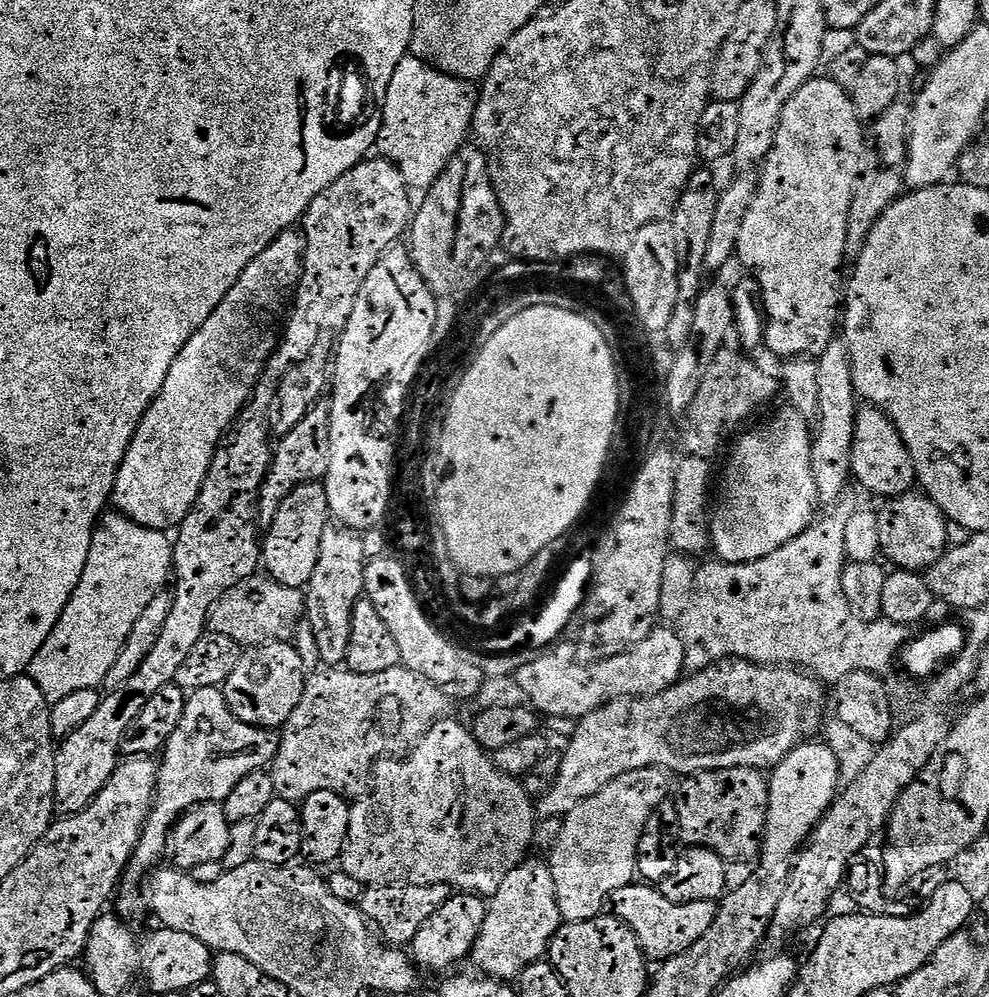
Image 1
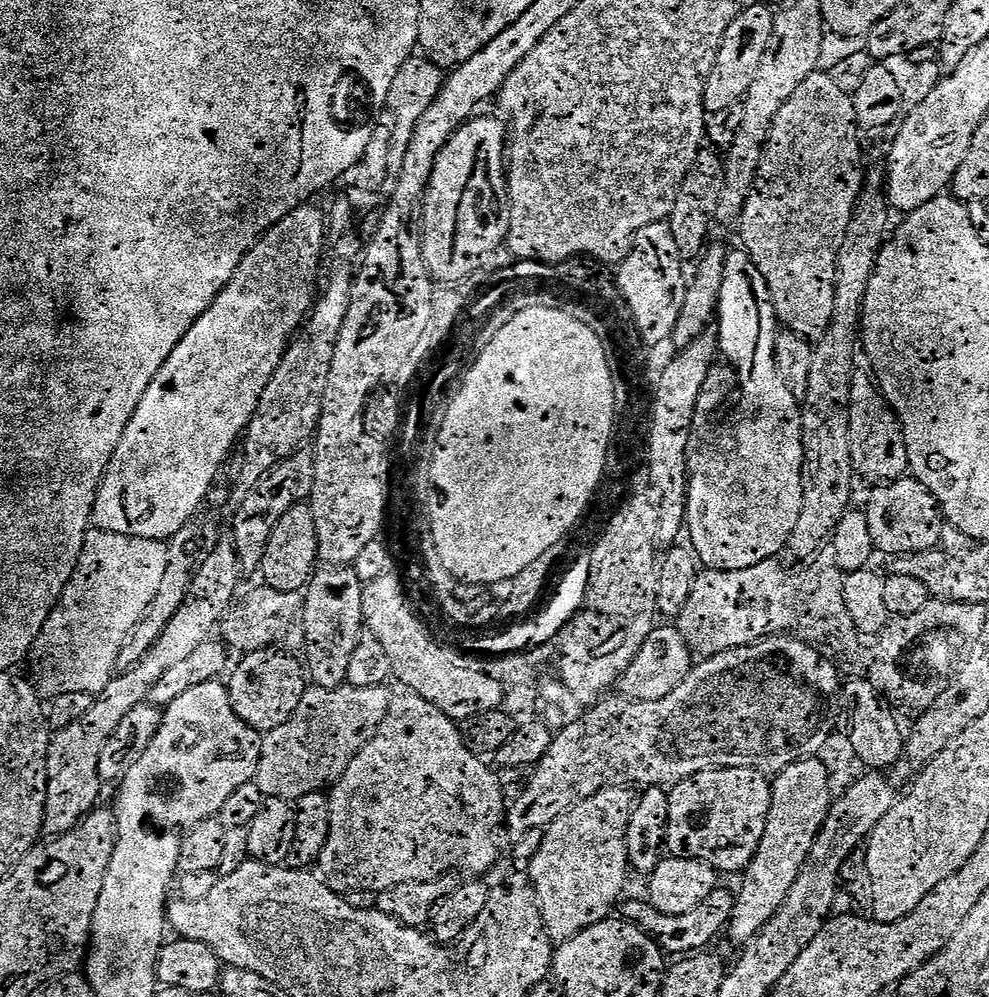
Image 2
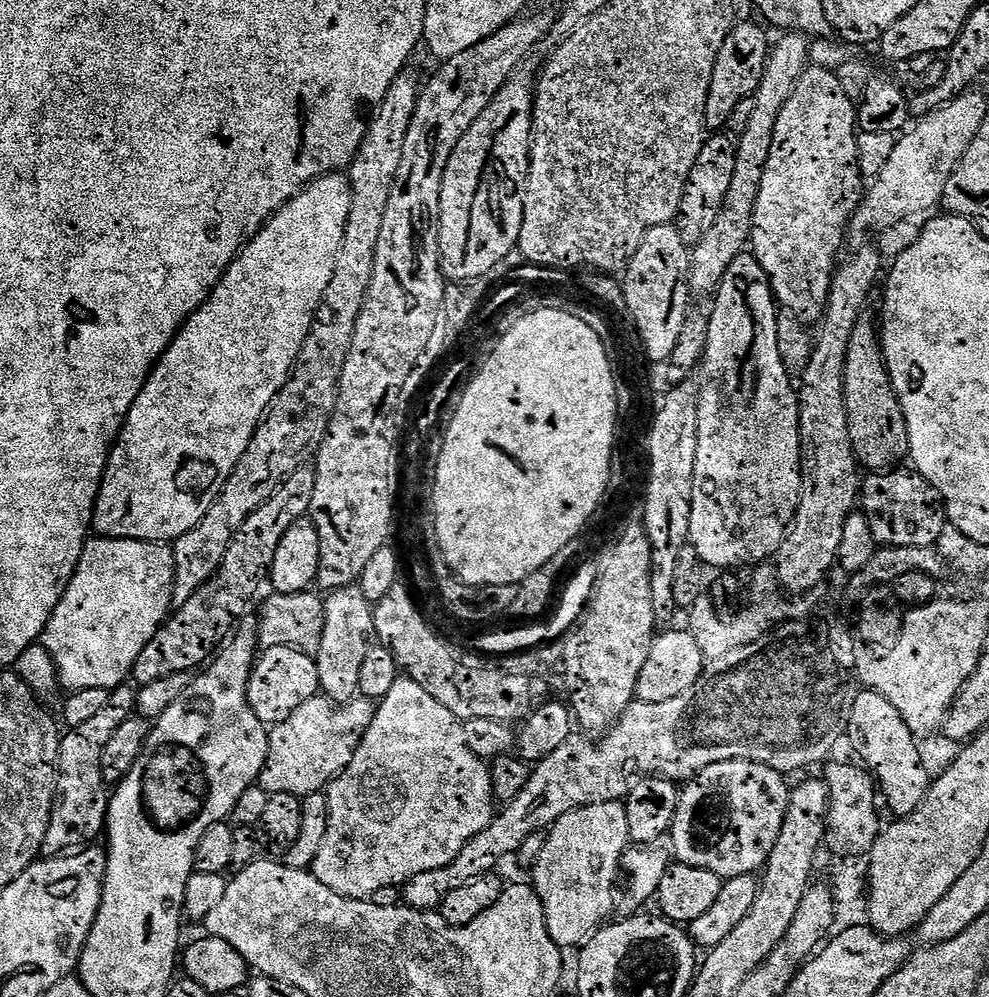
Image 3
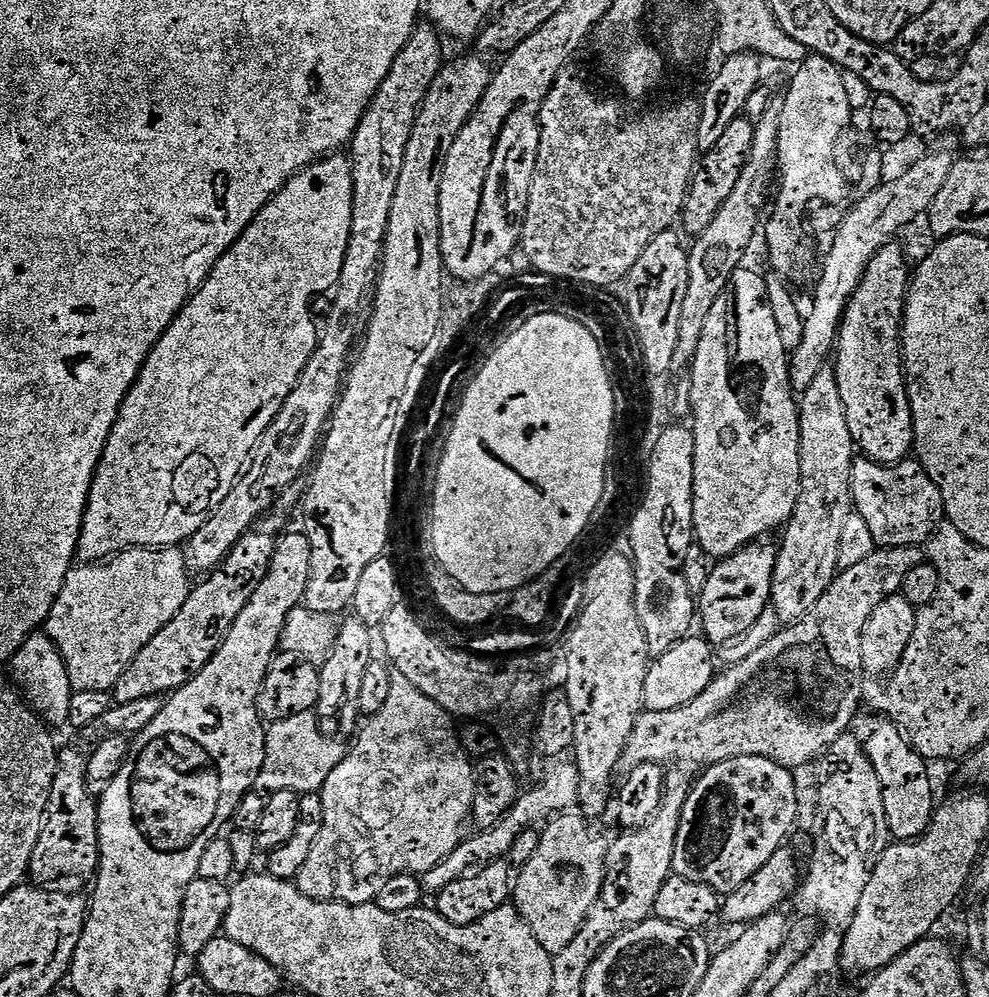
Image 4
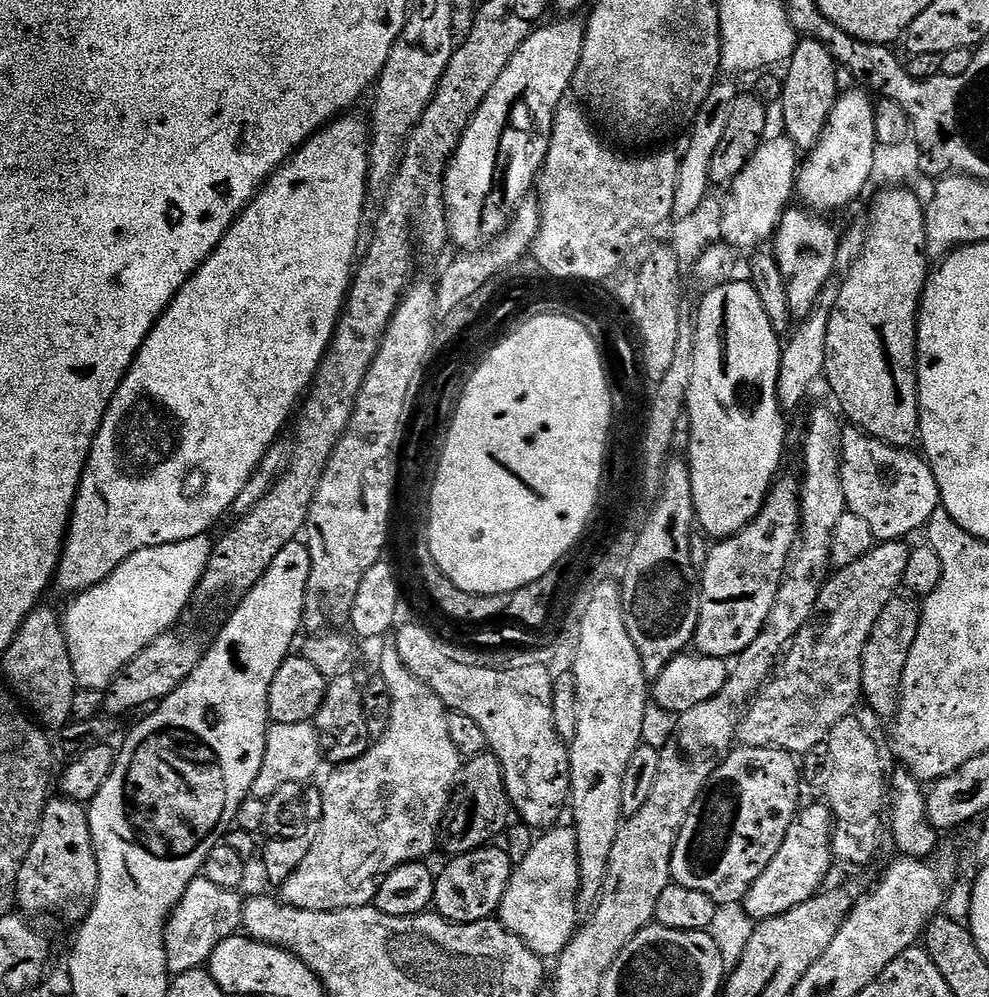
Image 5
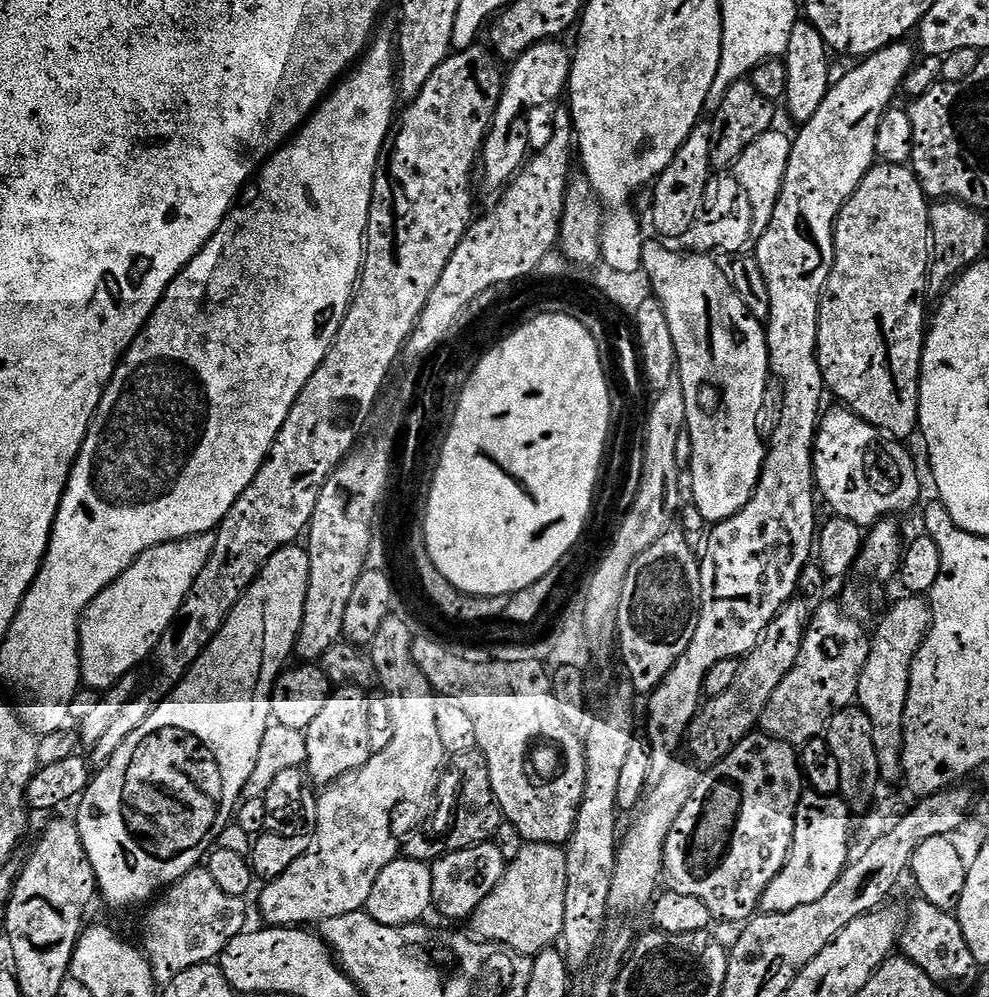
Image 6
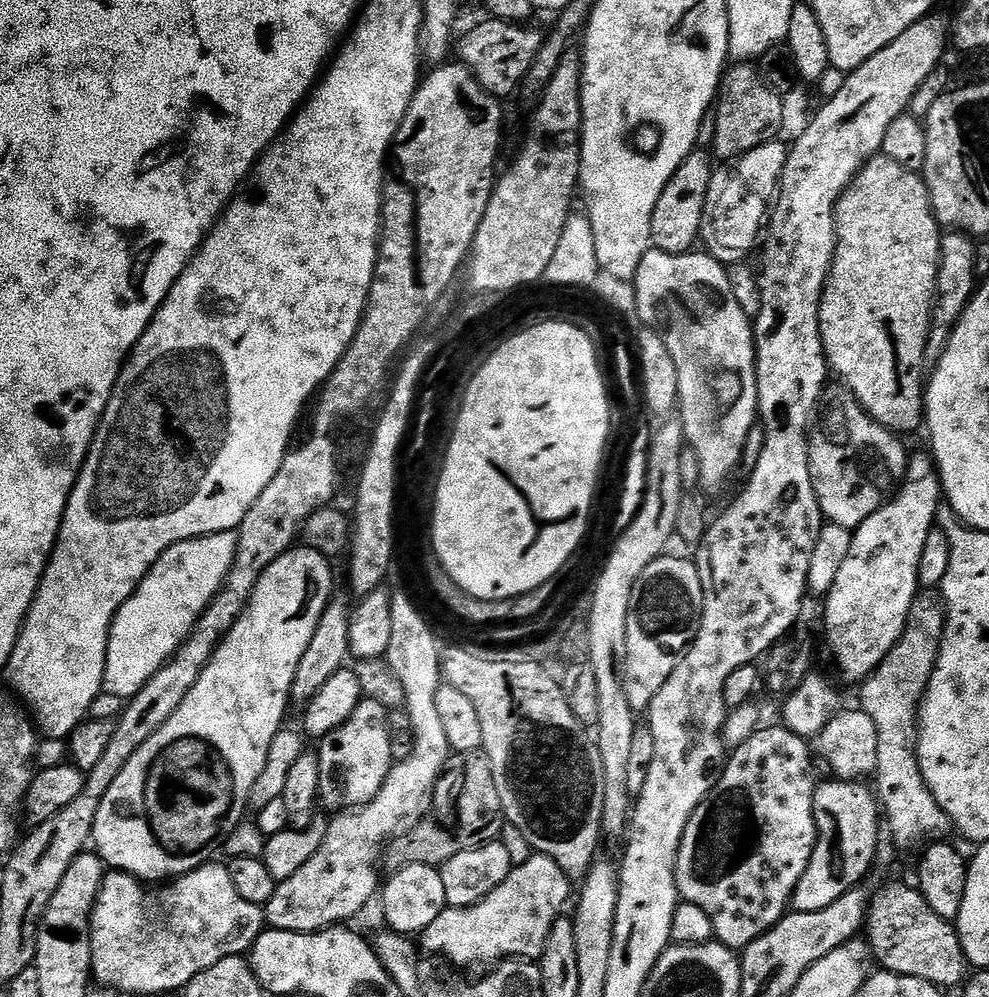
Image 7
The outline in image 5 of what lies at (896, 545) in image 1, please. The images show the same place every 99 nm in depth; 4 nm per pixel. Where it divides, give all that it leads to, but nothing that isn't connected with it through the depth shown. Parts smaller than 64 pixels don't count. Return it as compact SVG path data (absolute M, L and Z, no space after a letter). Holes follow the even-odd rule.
M855 426L843 429L840 437L840 477L847 511L870 525L877 542L903 541L904 536L925 527L934 510L941 507L938 482L923 455L894 448L861 432Z

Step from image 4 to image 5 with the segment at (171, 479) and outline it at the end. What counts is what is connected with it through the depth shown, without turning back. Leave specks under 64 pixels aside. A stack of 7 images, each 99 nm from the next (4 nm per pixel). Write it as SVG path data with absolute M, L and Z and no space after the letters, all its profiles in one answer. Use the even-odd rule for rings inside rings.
M341 114L335 120L324 125L320 131L314 133L312 137L301 146L300 151L294 153L292 159L273 172L268 177L266 183L257 192L256 197L251 200L248 207L240 213L237 220L232 223L232 229L224 235L222 242L210 254L210 258L206 258L206 262L189 278L182 286L182 290L178 290L178 294L170 302L170 306L165 310L157 320L156 325L150 330L150 334L145 338L144 344L138 350L138 354L134 358L134 362L130 366L130 370L124 376L124 381L118 386L118 390L114 394L114 398L108 403L106 414L102 418L102 426L98 430L98 434L92 443L90 450L90 458L88 465L84 468L84 473L80 479L80 489L76 495L76 504L72 507L72 523L68 525L68 534L64 541L64 551L60 553L60 564L56 568L54 577L55 587L61 588L67 594L79 594L86 591L88 588L98 586L110 574L114 574L114 570L118 570L118 566L122 566L122 562L126 562L126 558L130 558L138 550L146 550L154 546L162 546L163 544L173 544L174 542L182 542L189 540L195 536L205 535L226 513L231 509L234 498L238 498L238 494L242 494L242 486L246 486L246 482L250 482L250 478L254 474L254 470L262 462L262 458L266 454L266 450L276 440L281 439L284 428L284 423L288 419L293 419L294 413L297 411L298 405L301 403L302 397L311 389L312 381L315 380L317 372L320 371L321 363L325 356L328 355L328 349L332 342L332 337L336 334L336 325L339 324L341 315L344 311L344 305L348 299L348 289L351 288L354 279L354 265L357 263L358 254L356 258L356 251L360 248L360 227L364 224L364 203L370 199L368 191L368 145L370 143L370 124L367 119L359 120L358 117L352 116L356 114Z

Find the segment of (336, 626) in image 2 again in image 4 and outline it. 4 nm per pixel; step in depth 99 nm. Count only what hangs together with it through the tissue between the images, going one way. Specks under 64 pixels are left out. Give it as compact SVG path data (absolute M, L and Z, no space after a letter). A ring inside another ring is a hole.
M349 618L348 621L343 621L340 624L338 638L334 642L326 662L319 665L318 702L314 711L320 722L320 729L330 737L345 738L344 736L348 735L351 737L361 727L362 717L358 698L362 678L366 675L366 666L370 666L370 662L374 658L372 632L373 629L361 620Z

